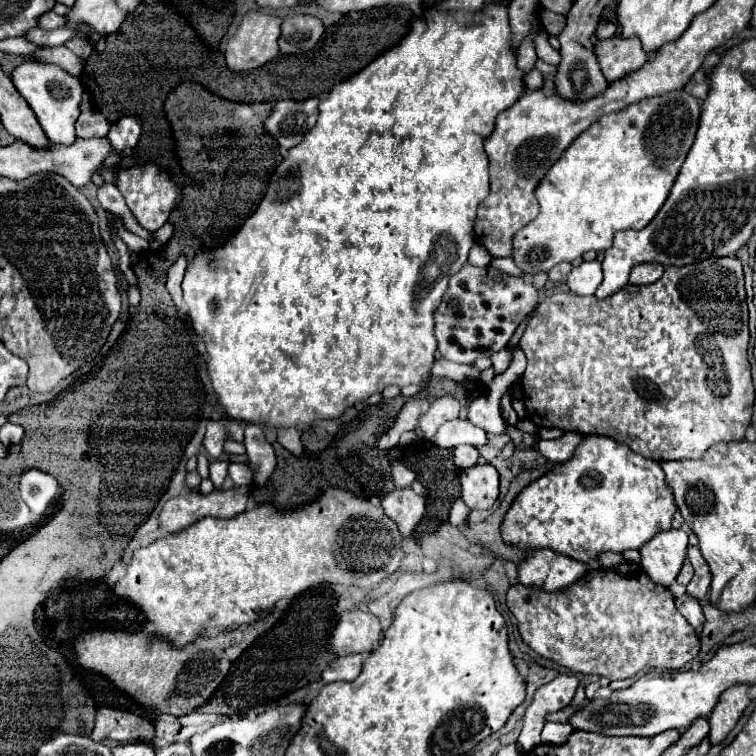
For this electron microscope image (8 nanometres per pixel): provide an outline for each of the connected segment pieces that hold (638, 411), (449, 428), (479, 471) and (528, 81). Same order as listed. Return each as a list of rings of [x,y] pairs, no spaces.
[[[729,255],[729,257],[705,259],[685,267],[667,267],[663,277],[653,285],[625,285],[609,299],[597,299],[593,295],[581,297],[573,293],[555,293],[547,297],[533,313],[533,319],[529,321],[519,341],[519,347],[527,357],[527,369],[521,377],[527,417],[537,427],[557,427],[563,431],[575,431],[583,435],[611,437],[623,445],[629,445],[635,453],[655,459],[659,463],[675,461],[675,459],[699,459],[713,443],[741,441],[745,437],[745,429],[751,423],[751,409],[755,401],[751,369],[747,361],[749,327],[747,327],[747,303],[745,303],[747,295],[743,283],[745,279],[743,279],[741,261],[735,255]]]
[[[453,419],[439,427],[433,443],[437,447],[455,447],[461,443],[481,447],[487,445],[487,433],[467,419]]]
[[[477,463],[461,473],[461,499],[469,509],[489,509],[499,495],[499,473],[489,463]]]
[[[533,68],[528,75],[525,75],[524,84],[525,87],[527,88],[528,86],[530,90],[541,89],[544,84],[542,73],[539,70]]]

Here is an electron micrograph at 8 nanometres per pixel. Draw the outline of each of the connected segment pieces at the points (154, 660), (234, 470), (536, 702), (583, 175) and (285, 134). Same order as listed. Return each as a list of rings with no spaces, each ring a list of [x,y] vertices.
[[[271,613],[247,629],[225,631],[217,635],[217,639],[199,637],[181,649],[175,649],[161,639],[153,639],[143,631],[93,631],[83,633],[75,641],[75,651],[85,669],[105,675],[117,689],[131,695],[143,709],[179,717],[205,705],[229,673],[231,663],[277,619],[279,613]]]
[[[230,463],[228,477],[236,487],[250,486],[253,482],[253,472],[247,464]]]
[[[559,675],[551,683],[539,687],[535,691],[533,703],[527,707],[523,731],[519,735],[519,743],[523,745],[523,751],[529,751],[531,747],[541,743],[541,729],[547,721],[549,713],[555,713],[563,707],[567,707],[579,687],[579,679],[573,675]]]
[[[677,89],[655,99],[643,99],[631,103],[629,107],[603,115],[587,131],[583,131],[571,147],[565,149],[565,155],[547,171],[541,179],[535,197],[541,205],[539,215],[513,237],[513,261],[529,277],[539,271],[549,271],[561,261],[573,261],[585,251],[607,251],[613,243],[613,235],[621,229],[643,229],[657,215],[669,191],[675,183],[675,177],[695,141],[699,127],[701,101]]]
[[[317,97],[305,101],[277,101],[273,103],[269,117],[263,121],[263,127],[281,149],[291,149],[313,129],[319,115],[317,105]]]

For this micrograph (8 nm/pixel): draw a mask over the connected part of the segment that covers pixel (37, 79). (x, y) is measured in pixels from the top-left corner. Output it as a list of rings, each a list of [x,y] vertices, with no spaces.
[[[33,59],[25,61],[23,65],[19,65],[13,73],[11,73],[13,83],[17,83],[19,93],[25,97],[25,101],[29,103],[29,107],[35,111],[37,121],[41,123],[47,139],[51,143],[73,143],[75,135],[75,121],[79,117],[79,103],[83,99],[83,85],[77,77],[65,73],[63,69],[59,69],[57,65],[45,65],[45,63],[37,63]]]

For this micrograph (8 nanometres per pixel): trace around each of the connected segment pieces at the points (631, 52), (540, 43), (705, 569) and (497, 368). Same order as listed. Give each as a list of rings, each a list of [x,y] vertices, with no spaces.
[[[611,37],[605,41],[597,41],[595,57],[609,83],[623,79],[625,75],[641,69],[641,65],[647,63],[647,53],[643,51],[641,41],[637,37]]]
[[[541,29],[534,40],[536,54],[539,59],[545,61],[545,63],[551,65],[559,65],[559,61],[561,61],[561,55],[559,55],[559,51],[555,51],[553,47],[549,44],[548,41],[549,34],[546,30]]]
[[[689,531],[687,559],[695,567],[695,575],[693,575],[691,583],[687,585],[687,595],[695,597],[695,599],[703,599],[707,595],[707,591],[709,591],[709,585],[711,585],[711,571],[709,571],[709,565],[703,559],[703,555],[701,555],[701,551],[697,547],[697,537],[695,537],[693,531]]]
[[[503,347],[501,351],[497,351],[497,353],[493,353],[491,355],[491,359],[493,359],[493,371],[495,371],[495,375],[501,375],[503,371],[507,371],[507,367],[511,365],[511,359],[513,359],[513,347]]]

